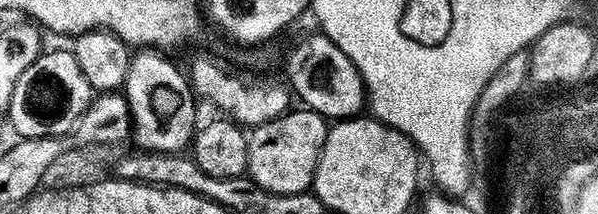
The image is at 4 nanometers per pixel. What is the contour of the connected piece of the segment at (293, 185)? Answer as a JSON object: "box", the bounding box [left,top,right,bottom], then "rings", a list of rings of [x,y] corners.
{"box":[247,110,330,196],"rings":[[[290,110],[274,122],[251,129],[248,138],[247,175],[271,196],[303,196],[311,193],[316,183],[318,162],[326,146],[330,124],[317,112],[296,111]]]}

